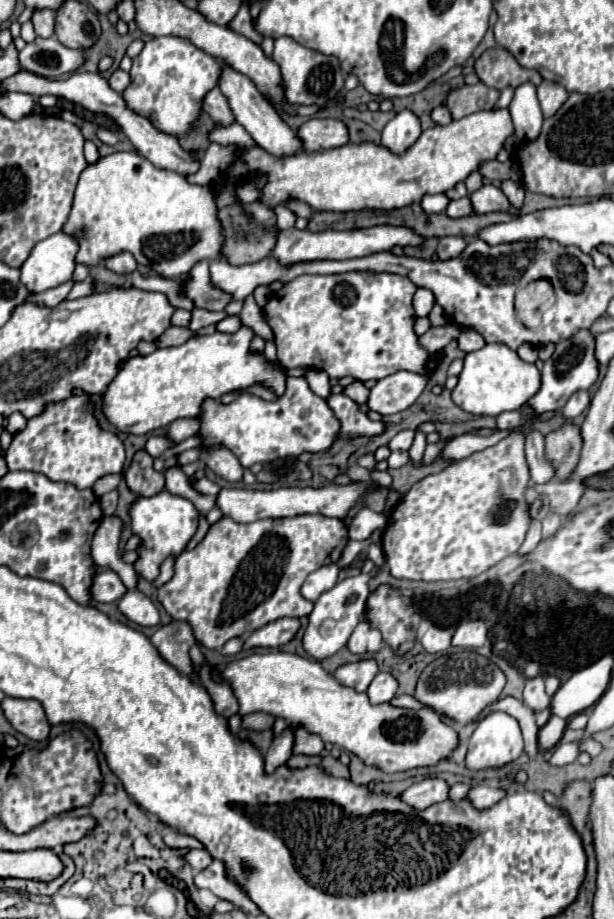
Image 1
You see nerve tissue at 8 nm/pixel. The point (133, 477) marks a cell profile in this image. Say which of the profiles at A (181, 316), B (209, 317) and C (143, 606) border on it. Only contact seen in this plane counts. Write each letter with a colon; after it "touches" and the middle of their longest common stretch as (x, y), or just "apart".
A: apart
B: apart
C: apart

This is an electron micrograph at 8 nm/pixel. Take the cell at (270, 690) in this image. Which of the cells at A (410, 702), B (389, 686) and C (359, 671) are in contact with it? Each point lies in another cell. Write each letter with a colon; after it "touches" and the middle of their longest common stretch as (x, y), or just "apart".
A: touches (404, 707)
B: touches (374, 703)
C: touches (346, 686)

